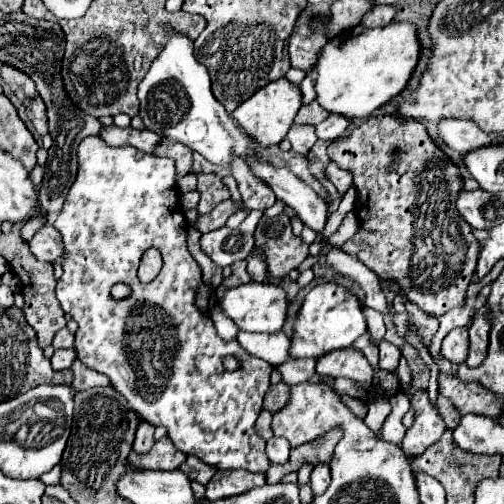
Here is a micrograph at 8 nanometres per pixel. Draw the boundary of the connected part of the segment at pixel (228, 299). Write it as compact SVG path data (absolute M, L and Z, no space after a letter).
M249 281L245 285L237 285L237 287L229 287L225 289L223 297L217 299L217 303L223 309L223 315L233 319L235 325L239 329L245 331L257 331L257 333L275 333L281 331L285 319L287 319L287 299L285 299L285 291L277 285L271 283L257 283L257 281Z

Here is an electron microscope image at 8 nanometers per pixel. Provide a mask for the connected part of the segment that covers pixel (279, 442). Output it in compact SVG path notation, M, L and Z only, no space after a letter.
M271 437L267 441L267 455L273 463L279 463L279 465L287 463L289 461L289 451L291 451L291 445L283 437Z

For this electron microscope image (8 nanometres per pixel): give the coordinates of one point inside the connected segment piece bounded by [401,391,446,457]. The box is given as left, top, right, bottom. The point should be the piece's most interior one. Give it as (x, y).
(428, 427)

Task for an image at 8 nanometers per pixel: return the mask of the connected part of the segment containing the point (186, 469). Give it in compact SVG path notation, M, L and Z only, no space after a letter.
M187 457L187 461L179 467L191 481L199 481L199 483L203 483L203 485L207 485L209 483L209 479L215 475L215 467L211 467L211 465L205 465L203 461L199 461L197 457Z

